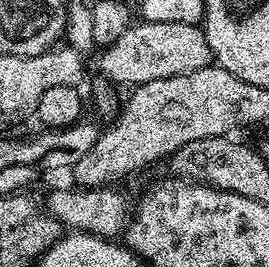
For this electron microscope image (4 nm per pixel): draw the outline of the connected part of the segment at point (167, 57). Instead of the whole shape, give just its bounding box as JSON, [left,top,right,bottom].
[99,20,214,87]

